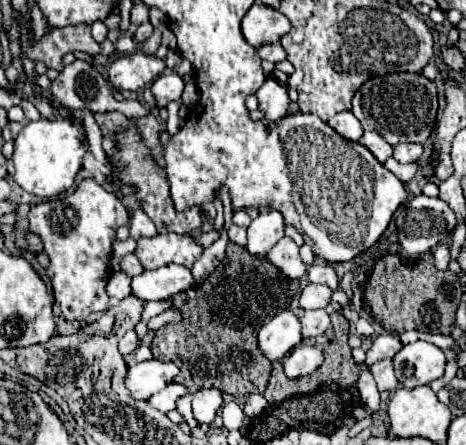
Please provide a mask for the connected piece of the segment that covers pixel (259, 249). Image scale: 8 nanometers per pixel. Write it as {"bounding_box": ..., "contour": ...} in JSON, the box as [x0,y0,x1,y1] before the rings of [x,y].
{"bounding_box":[246,210,284,258],"contour":[[[270,210],[268,214],[260,214],[248,226],[246,250],[252,256],[262,258],[282,236],[284,236],[284,218],[280,212]]]}

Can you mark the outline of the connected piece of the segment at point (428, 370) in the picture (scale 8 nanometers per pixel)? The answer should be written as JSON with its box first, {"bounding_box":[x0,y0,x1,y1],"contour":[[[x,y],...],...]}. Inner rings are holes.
{"bounding_box":[392,340,446,389],"contour":[[[416,340],[412,344],[404,344],[392,362],[398,382],[404,388],[412,389],[440,378],[444,374],[446,356],[434,344]],[[406,368],[412,368],[410,376],[406,376]]]}

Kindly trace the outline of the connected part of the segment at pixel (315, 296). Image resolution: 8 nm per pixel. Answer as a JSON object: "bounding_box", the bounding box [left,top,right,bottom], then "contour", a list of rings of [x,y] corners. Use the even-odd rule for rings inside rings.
{"bounding_box":[300,284,332,310],"contour":[[[308,284],[300,292],[300,308],[302,310],[316,310],[316,308],[326,308],[330,304],[332,290],[324,284]]]}

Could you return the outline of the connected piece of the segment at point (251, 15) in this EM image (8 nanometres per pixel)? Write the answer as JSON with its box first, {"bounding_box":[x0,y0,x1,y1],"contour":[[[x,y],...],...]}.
{"bounding_box":[242,4,292,48],"contour":[[[252,4],[252,8],[242,18],[242,34],[254,48],[280,42],[280,38],[288,34],[290,28],[292,24],[282,12],[264,4]]]}

